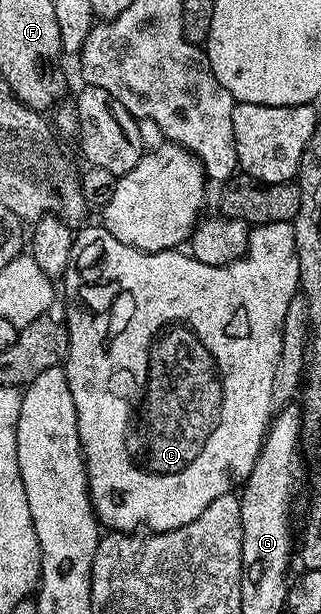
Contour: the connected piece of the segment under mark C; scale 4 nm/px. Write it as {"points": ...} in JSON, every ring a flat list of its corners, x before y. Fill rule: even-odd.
{"points":[[291,222,252,226,242,257,228,266,211,266,194,260,191,253,179,249,144,254,122,244,122,240,114,240,103,224,87,226,80,228,85,230,75,231,70,264,62,276,62,318,68,328,68,357,62,365,70,384,70,396,74,396,80,451,84,453,84,467,88,473,88,495,101,527,112,532,136,532,143,528,161,534,182,528,182,524,190,524,190,520,198,520,218,496,233,489,235,482,236,485,243,483,254,468,254,460,258,460,258,452,274,417,274,368,278,368,278,356,282,352,282,324,286,320,286,308,290,308,290,300,297,297,300,285,294,228]]}

